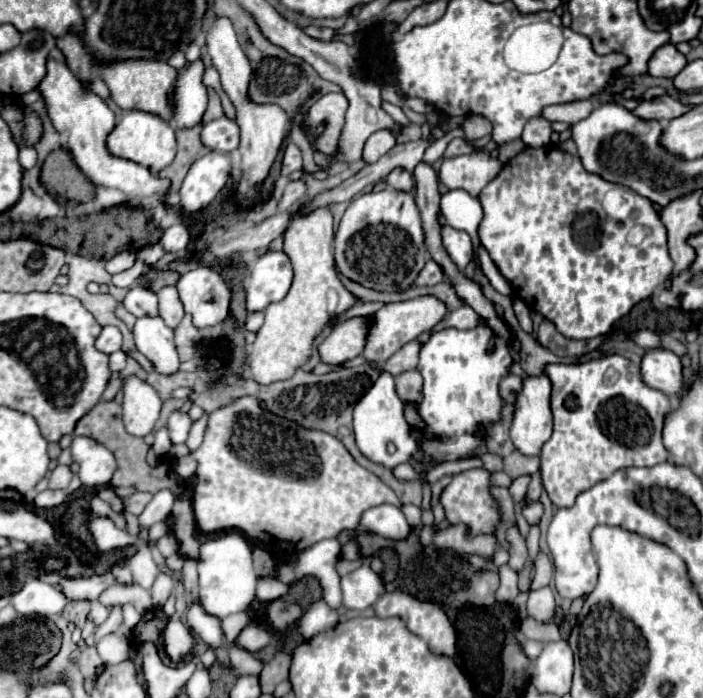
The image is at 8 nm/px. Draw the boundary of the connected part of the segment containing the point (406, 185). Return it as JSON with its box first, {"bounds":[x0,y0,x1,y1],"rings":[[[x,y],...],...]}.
{"bounds":[386,169,412,191],"rings":[[[392,169],[392,173],[386,177],[386,183],[400,191],[412,191],[412,175],[406,169]]]}

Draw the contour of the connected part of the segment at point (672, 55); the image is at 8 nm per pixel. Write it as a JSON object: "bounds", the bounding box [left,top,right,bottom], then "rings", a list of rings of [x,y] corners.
{"bounds":[648,45,686,77],"rings":[[[662,45],[648,61],[648,73],[652,77],[676,77],[686,67],[686,57],[672,45]]]}

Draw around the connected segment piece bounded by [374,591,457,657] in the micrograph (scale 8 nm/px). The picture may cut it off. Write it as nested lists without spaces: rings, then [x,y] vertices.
[[[392,591],[392,593],[380,595],[380,601],[376,601],[376,605],[374,605],[374,613],[380,619],[400,617],[406,623],[406,629],[416,633],[418,637],[422,637],[428,643],[428,647],[432,649],[432,653],[436,653],[436,655],[454,657],[457,653],[457,633],[442,605],[430,603],[430,601],[418,601],[416,597],[402,593],[402,591]]]

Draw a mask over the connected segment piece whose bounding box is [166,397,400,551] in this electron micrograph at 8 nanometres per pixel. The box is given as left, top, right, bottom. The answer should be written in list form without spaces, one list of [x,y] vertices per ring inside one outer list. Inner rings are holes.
[[[240,397],[212,411],[202,445],[192,453],[186,445],[173,445],[166,458],[179,459],[188,454],[198,463],[196,485],[192,489],[192,511],[202,533],[236,529],[250,539],[276,541],[284,549],[302,551],[320,539],[338,537],[340,531],[354,529],[360,515],[370,507],[382,503],[400,505],[394,491],[374,473],[358,465],[348,449],[344,449],[342,441],[318,429],[304,429],[294,421],[284,421],[284,417],[268,413],[256,397]]]

